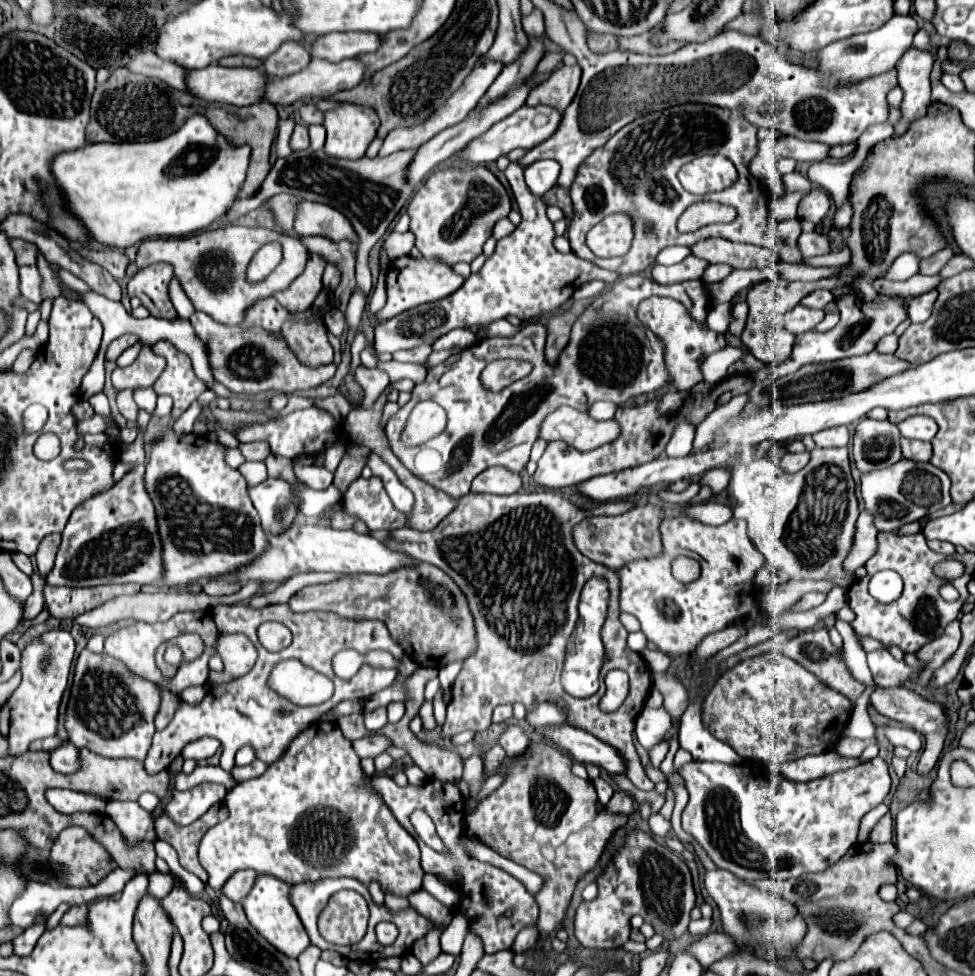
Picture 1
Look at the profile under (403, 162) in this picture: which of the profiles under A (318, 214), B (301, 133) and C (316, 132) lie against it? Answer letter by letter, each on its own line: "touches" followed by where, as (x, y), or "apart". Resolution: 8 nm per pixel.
A: touches (339, 212)
B: touches (301, 150)
C: touches (316, 150)

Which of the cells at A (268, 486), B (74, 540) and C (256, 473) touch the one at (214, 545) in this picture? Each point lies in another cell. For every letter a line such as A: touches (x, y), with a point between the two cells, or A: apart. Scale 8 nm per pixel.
A: touches (257, 512)
B: touches (157, 520)
C: touches (244, 477)

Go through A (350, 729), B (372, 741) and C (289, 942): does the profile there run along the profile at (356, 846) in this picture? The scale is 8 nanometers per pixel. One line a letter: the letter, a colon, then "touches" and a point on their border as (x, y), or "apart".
A: touches (341, 731)
B: touches (355, 751)
C: touches (276, 877)

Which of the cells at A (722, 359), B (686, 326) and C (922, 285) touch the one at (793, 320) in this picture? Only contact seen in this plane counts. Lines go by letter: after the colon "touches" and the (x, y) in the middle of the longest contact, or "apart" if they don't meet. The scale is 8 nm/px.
A: apart
B: apart
C: apart

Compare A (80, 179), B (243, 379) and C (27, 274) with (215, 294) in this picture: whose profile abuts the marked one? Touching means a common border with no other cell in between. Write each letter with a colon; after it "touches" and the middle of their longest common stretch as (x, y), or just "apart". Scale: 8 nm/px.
A: touches (178, 237)
B: touches (217, 320)
C: apart

